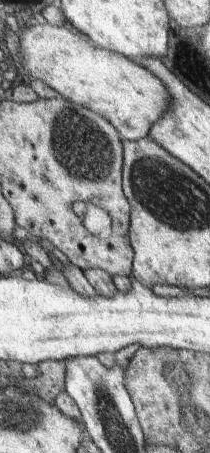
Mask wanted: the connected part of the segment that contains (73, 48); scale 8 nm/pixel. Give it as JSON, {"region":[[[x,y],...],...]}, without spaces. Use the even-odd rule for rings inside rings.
{"region":[[[26,18],[20,20],[19,32],[22,45],[20,56],[22,65],[25,64],[30,73],[29,81],[43,80],[56,89],[61,97],[95,110],[117,128],[122,140],[137,141],[146,138],[154,125],[172,108],[172,93],[167,84],[143,66],[143,61],[135,61],[121,52],[97,46],[91,39],[85,39],[69,29],[45,23],[28,23]]]}

